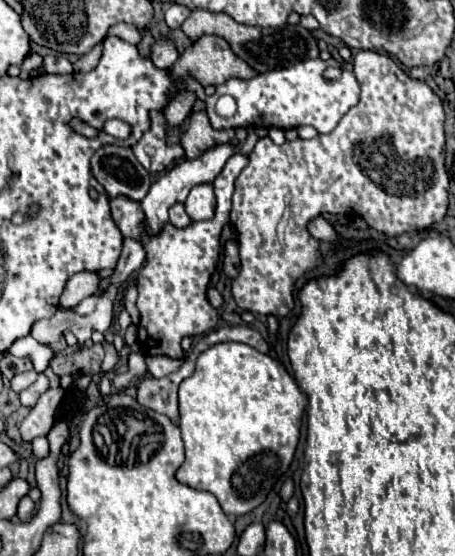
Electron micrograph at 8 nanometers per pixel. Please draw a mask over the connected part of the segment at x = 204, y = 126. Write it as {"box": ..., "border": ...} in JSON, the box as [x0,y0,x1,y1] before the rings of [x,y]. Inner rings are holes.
{"box":[181,110,237,158],"border":[[[193,110],[191,124],[181,134],[181,144],[185,148],[187,158],[199,158],[205,150],[227,142],[237,142],[235,130],[213,130],[207,114]]]}

